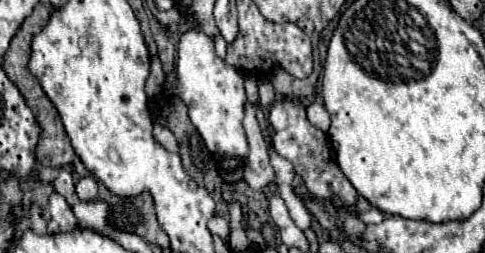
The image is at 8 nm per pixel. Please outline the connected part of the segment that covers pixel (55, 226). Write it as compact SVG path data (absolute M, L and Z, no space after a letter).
M56 191L50 195L48 207L46 207L46 221L48 221L48 233L66 233L78 227L76 217L68 207L66 199Z

